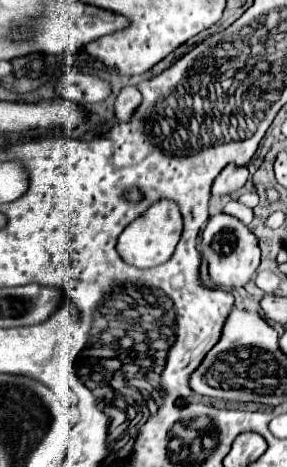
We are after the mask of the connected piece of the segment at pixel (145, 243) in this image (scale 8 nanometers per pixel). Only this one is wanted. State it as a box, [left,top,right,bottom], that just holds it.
[116,201,182,269]

